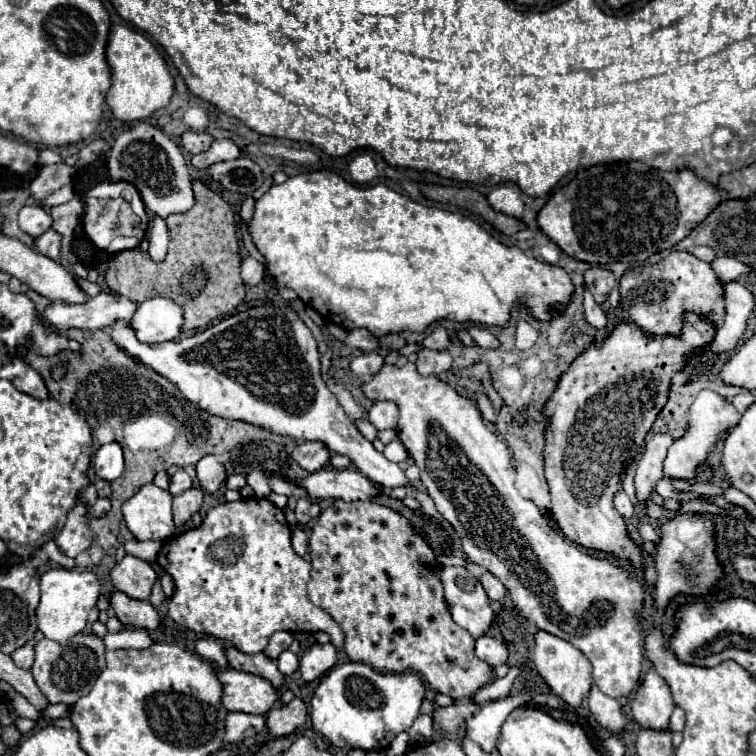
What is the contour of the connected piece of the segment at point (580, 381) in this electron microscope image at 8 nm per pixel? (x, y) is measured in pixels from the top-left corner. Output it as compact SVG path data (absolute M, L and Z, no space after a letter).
M687 314L683 334L679 338L651 336L641 332L635 324L623 322L613 334L603 342L603 346L593 344L587 348L559 378L557 390L547 402L547 448L545 448L545 478L551 490L551 514L559 524L561 532L575 544L589 550L601 550L627 564L639 568L643 562L641 548L631 540L623 516L613 506L613 496L621 490L623 474L631 462L631 454L637 454L645 442L645 434L651 430L657 414L667 402L669 384L675 372L683 368L689 354L699 346L707 346L715 336L713 324L701 316Z

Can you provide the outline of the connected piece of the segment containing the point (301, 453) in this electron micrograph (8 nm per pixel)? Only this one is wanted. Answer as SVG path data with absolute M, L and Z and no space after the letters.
M299 442L291 452L291 458L307 472L321 470L329 460L329 450L319 442Z

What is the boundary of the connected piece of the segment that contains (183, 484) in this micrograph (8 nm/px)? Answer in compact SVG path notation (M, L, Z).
M179 468L179 470L171 476L171 486L169 486L169 492L171 492L173 496L177 496L177 494L181 494L183 490L189 490L191 486L193 486L191 476L189 476L183 468Z

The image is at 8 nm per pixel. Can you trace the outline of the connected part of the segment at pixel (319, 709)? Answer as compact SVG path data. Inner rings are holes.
M345 662L341 666L333 666L323 678L321 684L317 686L313 698L311 698L311 722L313 730L323 734L333 746L343 748L343 750L387 750L387 744L411 728L415 718L419 716L419 706L425 696L425 686L421 678L413 672L407 674L383 674L373 670L371 666L363 662Z

